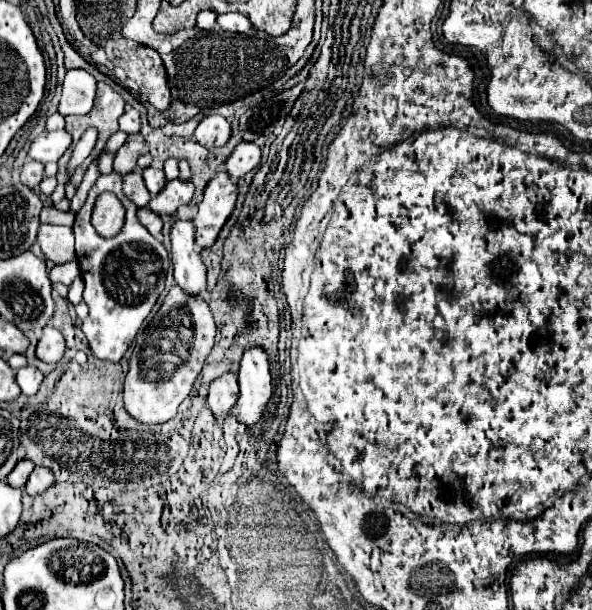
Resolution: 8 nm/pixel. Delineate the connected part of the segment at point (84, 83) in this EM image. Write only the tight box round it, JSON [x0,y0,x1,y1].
[58,69,96,115]

